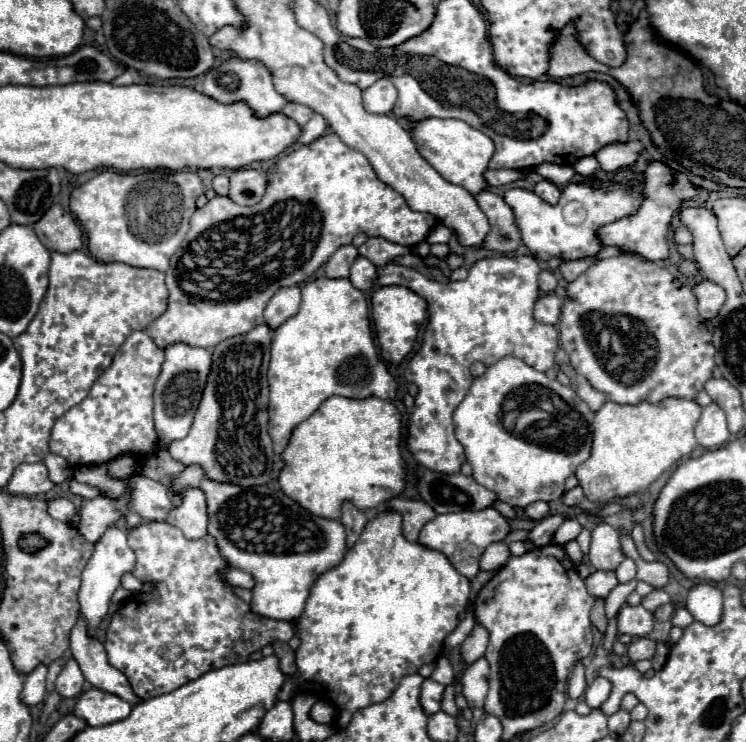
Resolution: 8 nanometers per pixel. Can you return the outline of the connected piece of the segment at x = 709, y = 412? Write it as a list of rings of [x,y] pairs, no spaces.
[[[714,402],[704,406],[694,434],[696,434],[698,444],[704,448],[718,448],[726,444],[726,440],[730,438],[730,432],[726,426],[724,410]]]

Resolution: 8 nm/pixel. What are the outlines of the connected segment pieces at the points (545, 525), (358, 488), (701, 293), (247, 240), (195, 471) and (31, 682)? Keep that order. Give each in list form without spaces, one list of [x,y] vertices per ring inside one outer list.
[[[552,514],[552,516],[546,516],[544,520],[540,520],[536,524],[536,528],[533,528],[528,532],[526,539],[533,542],[535,547],[546,546],[552,542],[552,536],[556,532],[556,528],[564,522],[564,516],[562,514]]]
[[[328,398],[324,402],[324,414],[314,412],[300,422],[280,454],[284,462],[278,474],[282,492],[304,510],[332,520],[340,518],[344,500],[350,500],[360,510],[370,510],[394,498],[404,488],[400,420],[398,408],[382,398]]]
[[[702,280],[692,288],[694,296],[698,298],[698,312],[704,320],[710,320],[718,314],[718,310],[722,308],[724,300],[726,300],[726,292],[724,288],[720,288],[718,284],[712,284],[712,280]]]
[[[324,134],[270,166],[268,188],[260,204],[244,208],[228,196],[216,194],[206,206],[196,208],[190,218],[190,230],[166,270],[166,288],[170,294],[168,308],[146,328],[146,332],[160,348],[184,342],[188,346],[210,350],[222,340],[244,334],[256,324],[262,324],[262,312],[278,288],[306,282],[334,254],[334,250],[350,244],[358,232],[412,248],[424,242],[436,224],[438,218],[416,214],[406,206],[398,192],[380,182],[362,152],[348,148],[338,134]]]
[[[188,466],[174,482],[174,490],[182,490],[188,486],[198,486],[204,480],[204,468],[202,466]]]
[[[40,664],[26,676],[24,690],[22,690],[22,702],[26,706],[34,706],[34,704],[44,700],[44,696],[46,696],[46,672],[48,672],[48,666]]]

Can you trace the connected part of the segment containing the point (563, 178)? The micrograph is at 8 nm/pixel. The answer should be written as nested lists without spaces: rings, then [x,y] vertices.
[[[540,164],[534,170],[542,178],[552,180],[554,184],[568,184],[568,166],[560,166],[560,164]]]

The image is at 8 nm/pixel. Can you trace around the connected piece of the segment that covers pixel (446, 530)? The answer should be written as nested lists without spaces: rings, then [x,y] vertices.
[[[484,508],[484,510],[464,510],[464,512],[456,512],[456,514],[438,514],[434,520],[430,520],[422,532],[418,542],[442,552],[450,564],[468,580],[472,580],[478,570],[480,570],[480,556],[486,550],[488,544],[494,542],[502,542],[508,534],[510,534],[510,522],[508,518],[504,518],[496,508]]]

